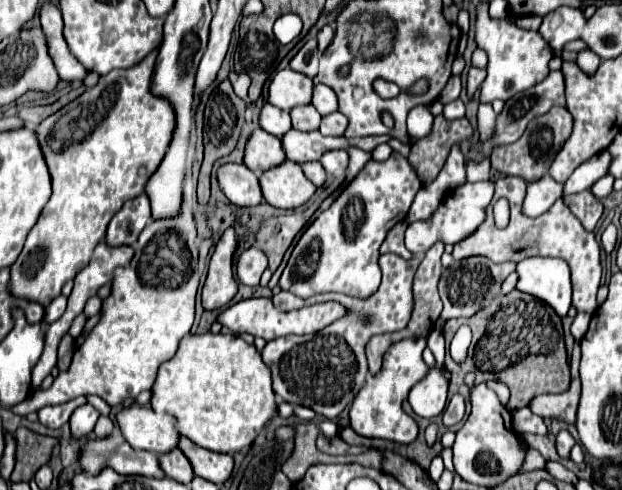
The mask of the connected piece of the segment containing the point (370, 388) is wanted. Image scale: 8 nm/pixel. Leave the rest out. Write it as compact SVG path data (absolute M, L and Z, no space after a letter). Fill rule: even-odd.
M407 339L407 341L395 343L385 353L379 375L375 377L369 375L365 387L357 393L357 399L353 401L353 407L349 411L353 431L357 431L363 437L379 437L395 443L413 443L413 439L417 439L419 427L403 411L401 405L409 397L411 387L429 373L429 367L423 361L423 349L425 349L425 339Z

